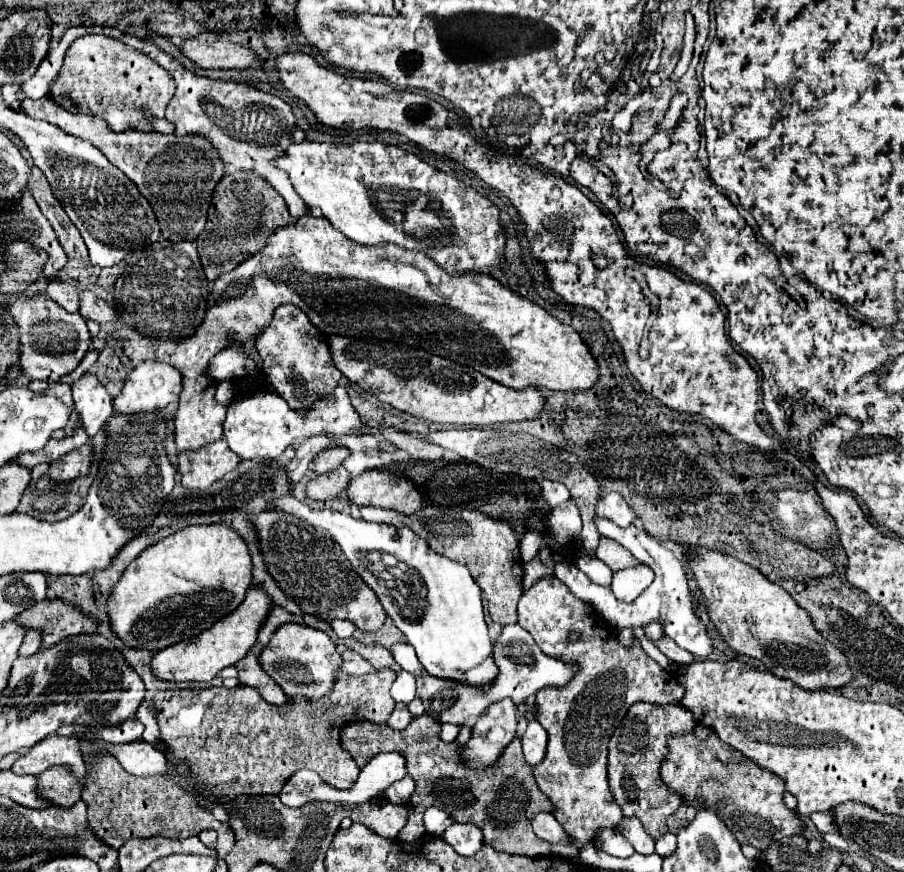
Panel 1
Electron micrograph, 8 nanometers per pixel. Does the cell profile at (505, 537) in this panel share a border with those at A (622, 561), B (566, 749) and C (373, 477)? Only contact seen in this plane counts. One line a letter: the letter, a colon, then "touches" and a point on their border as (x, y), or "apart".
A: apart
B: touches (517, 606)
C: touches (392, 509)

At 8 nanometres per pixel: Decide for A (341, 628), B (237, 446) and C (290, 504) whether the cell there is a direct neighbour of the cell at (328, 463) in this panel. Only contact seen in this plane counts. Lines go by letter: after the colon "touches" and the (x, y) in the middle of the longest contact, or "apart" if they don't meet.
A: apart
B: touches (342, 447)
C: apart

